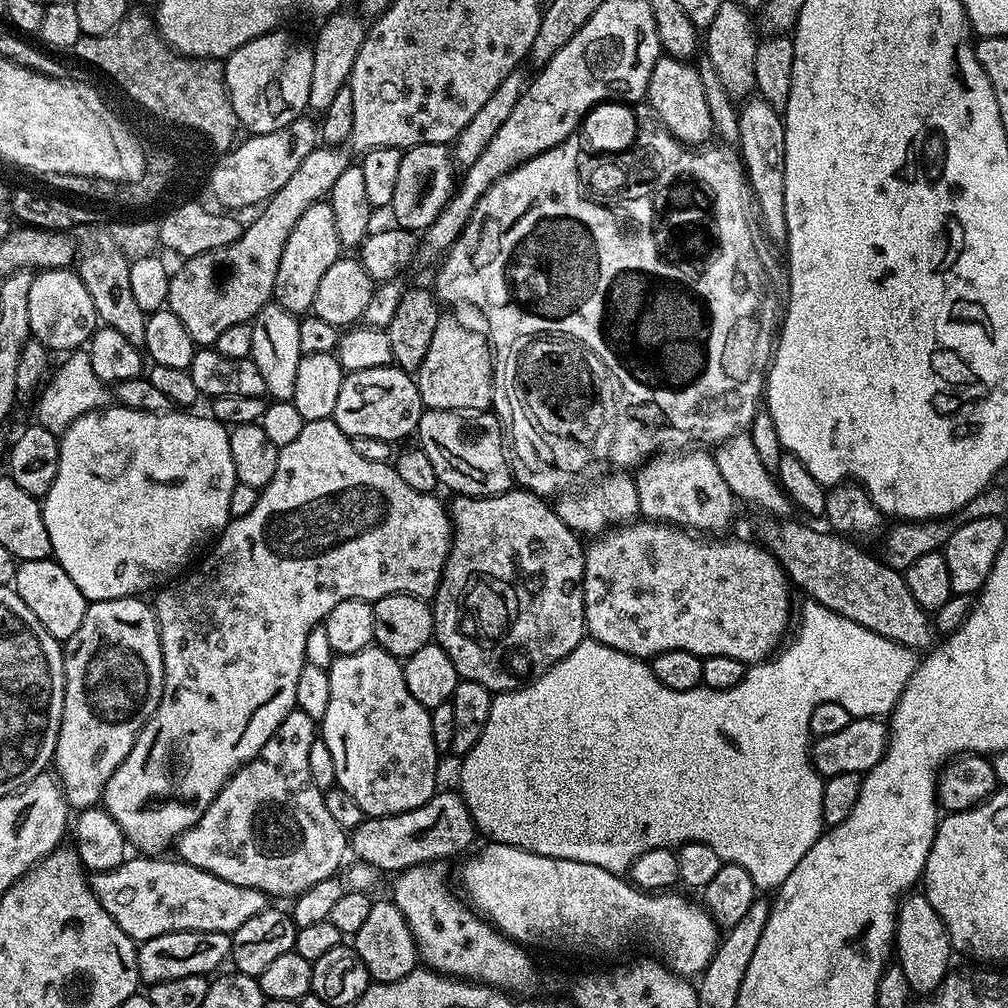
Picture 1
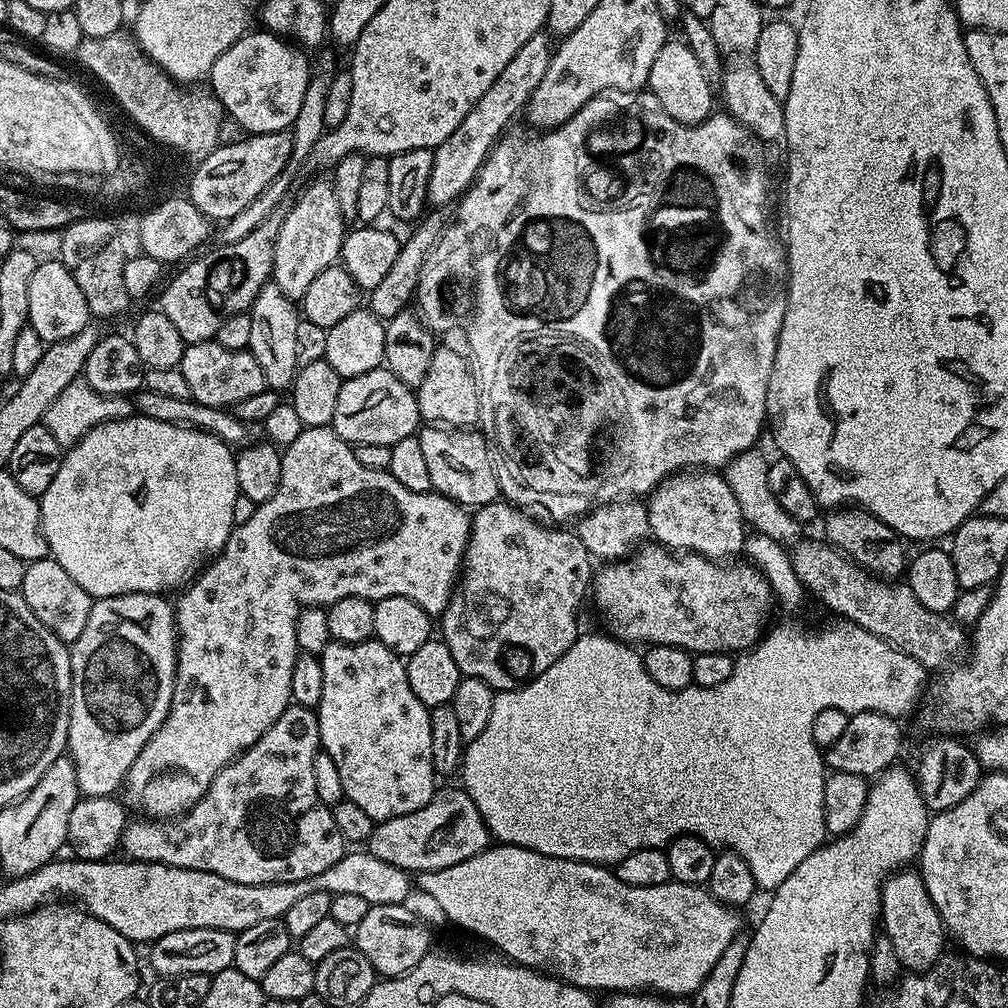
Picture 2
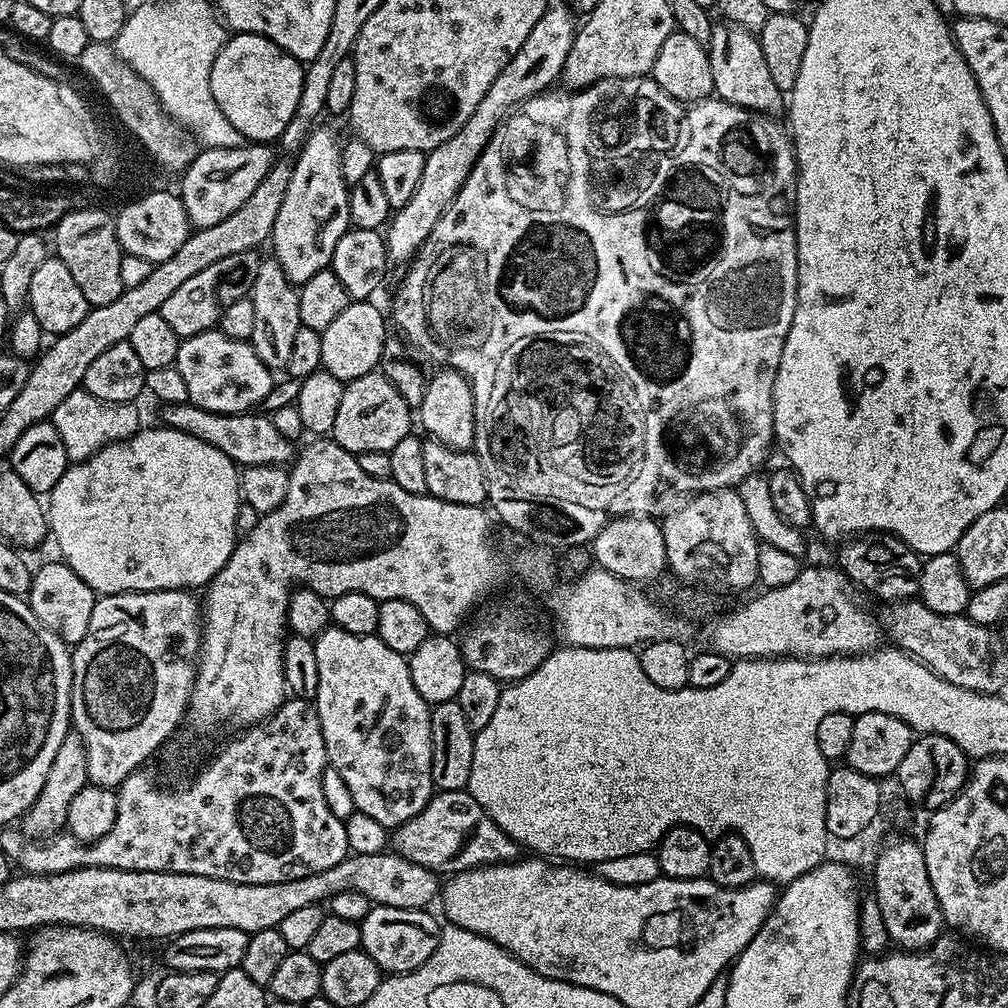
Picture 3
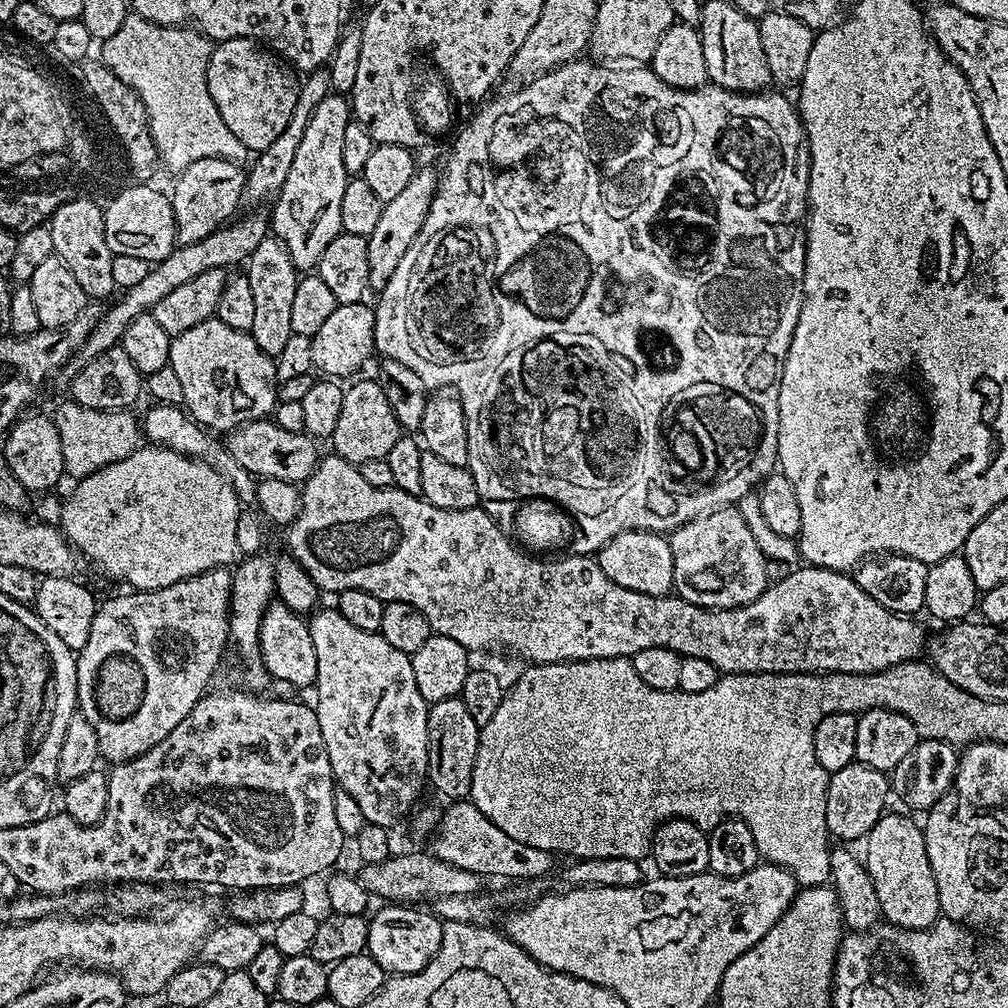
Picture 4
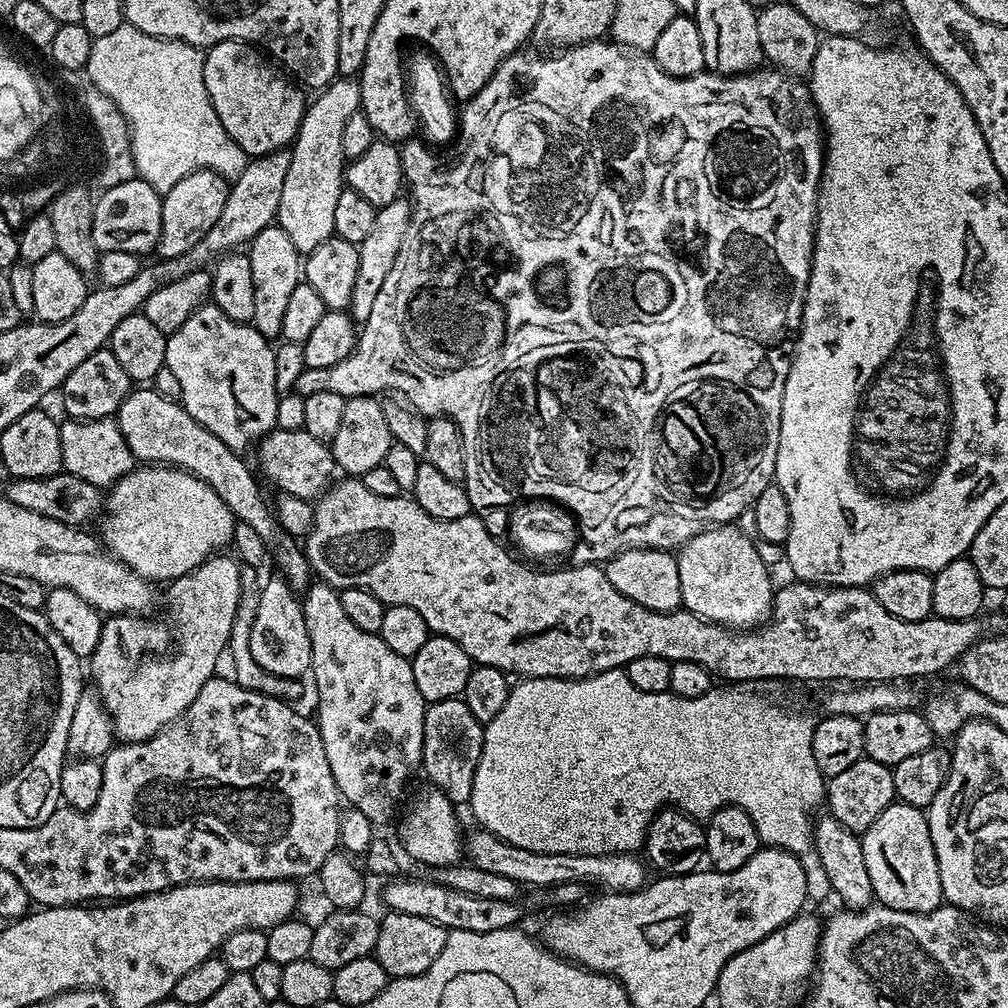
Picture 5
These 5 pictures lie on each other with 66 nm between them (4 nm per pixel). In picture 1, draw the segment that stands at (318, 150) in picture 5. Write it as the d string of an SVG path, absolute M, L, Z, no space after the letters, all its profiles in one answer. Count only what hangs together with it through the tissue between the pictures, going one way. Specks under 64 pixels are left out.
M321 202L310 206L310 210L306 210L298 222L294 222L294 230L290 230L290 238L286 238L286 250L282 250L282 262L278 262L275 303L281 304L288 312L307 313L318 291L318 282L322 282L322 274L326 274L326 270L330 270L330 266L334 266L341 256L331 203Z

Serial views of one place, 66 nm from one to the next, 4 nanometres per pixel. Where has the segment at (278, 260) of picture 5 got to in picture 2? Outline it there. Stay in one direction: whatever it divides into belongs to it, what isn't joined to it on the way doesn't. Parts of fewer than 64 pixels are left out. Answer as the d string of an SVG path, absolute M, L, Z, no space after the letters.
M266 283L254 298L248 312L250 318L250 342L247 351L262 366L262 378L265 385L277 390L291 389L298 371L297 331L298 322L302 319L297 301L286 298L282 290L274 283Z

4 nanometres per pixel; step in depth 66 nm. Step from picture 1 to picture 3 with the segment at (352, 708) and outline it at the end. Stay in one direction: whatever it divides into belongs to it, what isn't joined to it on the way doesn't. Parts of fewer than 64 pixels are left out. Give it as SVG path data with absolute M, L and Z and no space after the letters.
M335 626L323 628L314 637L314 658L318 658L316 713L322 726L328 764L342 776L350 790L355 811L370 814L389 830L414 818L434 795L430 774L430 718L432 708L414 690L405 653L390 650L379 636L359 636Z

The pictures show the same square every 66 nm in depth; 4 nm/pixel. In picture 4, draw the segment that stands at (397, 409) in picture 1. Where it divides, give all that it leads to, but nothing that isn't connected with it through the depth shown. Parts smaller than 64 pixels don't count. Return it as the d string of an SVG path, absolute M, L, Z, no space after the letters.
M360 380L344 388L342 411L338 413L338 422L330 437L331 451L335 455L357 466L370 462L370 458L387 458L401 434L402 429L388 401L386 388L372 380Z

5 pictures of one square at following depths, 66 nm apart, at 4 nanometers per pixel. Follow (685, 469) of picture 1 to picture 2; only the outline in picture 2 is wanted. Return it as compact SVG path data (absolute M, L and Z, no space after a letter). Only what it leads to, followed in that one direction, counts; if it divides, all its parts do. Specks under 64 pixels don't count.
M716 470L699 474L673 474L657 484L646 500L651 539L680 554L707 556L717 562L744 552L746 523L738 500L725 477Z

